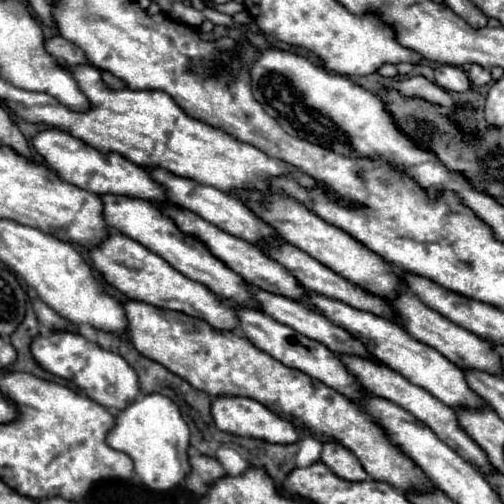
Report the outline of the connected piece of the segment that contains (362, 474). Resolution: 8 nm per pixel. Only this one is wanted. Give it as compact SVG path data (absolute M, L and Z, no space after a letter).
M337 442L323 444L321 462L335 476L339 476L339 478L343 478L347 482L363 482L363 480L367 480L367 472L357 462L357 458L349 450L345 450L341 444L337 444Z

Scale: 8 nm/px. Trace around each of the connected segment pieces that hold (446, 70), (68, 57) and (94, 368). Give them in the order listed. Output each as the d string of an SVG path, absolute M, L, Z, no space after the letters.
M441 64L435 68L435 84L453 92L465 92L471 88L471 82L463 68L451 64Z
M53 36L53 38L47 38L45 40L45 50L55 56L57 60L63 60L67 66L77 66L77 64L83 64L87 62L85 54L69 40L61 38L61 36Z
M73 332L39 334L31 344L31 352L41 368L49 370L55 376L75 382L91 400L99 402L101 406L125 410L139 396L137 372L119 354L99 348L97 344L85 340L81 334Z

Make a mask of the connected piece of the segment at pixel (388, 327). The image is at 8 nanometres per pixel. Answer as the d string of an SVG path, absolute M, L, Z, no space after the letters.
M309 292L305 296L305 304L313 312L329 318L329 322L333 322L335 326L341 326L343 330L353 334L353 338L361 340L363 346L367 348L367 352L375 360L379 360L385 366L389 366L391 370L395 370L397 374L407 378L411 384L425 388L435 398L439 398L443 404L447 404L451 408L457 408L457 406L481 408L483 406L483 400L473 390L469 390L469 386L467 386L467 382L463 378L463 370L459 370L453 362L449 362L443 354L433 350L431 346L413 340L401 326L397 326L389 318L383 318L383 316L377 316L377 314L371 314L371 312L365 312L365 310L351 308L345 302L337 302L333 298L327 298L327 296L321 296L321 294L315 294L315 292L313 294Z

